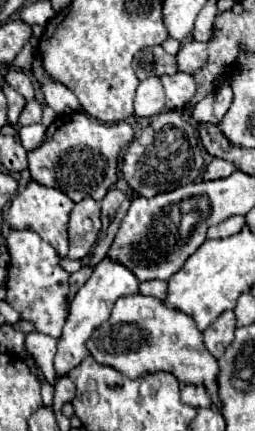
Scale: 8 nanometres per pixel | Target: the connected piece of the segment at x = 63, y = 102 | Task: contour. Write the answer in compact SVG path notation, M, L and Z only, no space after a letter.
M41 59L33 61L33 73L37 77L37 81L41 83L41 91L45 95L45 101L51 109L55 109L59 115L61 113L73 113L73 111L81 111L81 105L75 97L75 93L71 89L67 89L65 85L45 77L43 69L41 69Z

